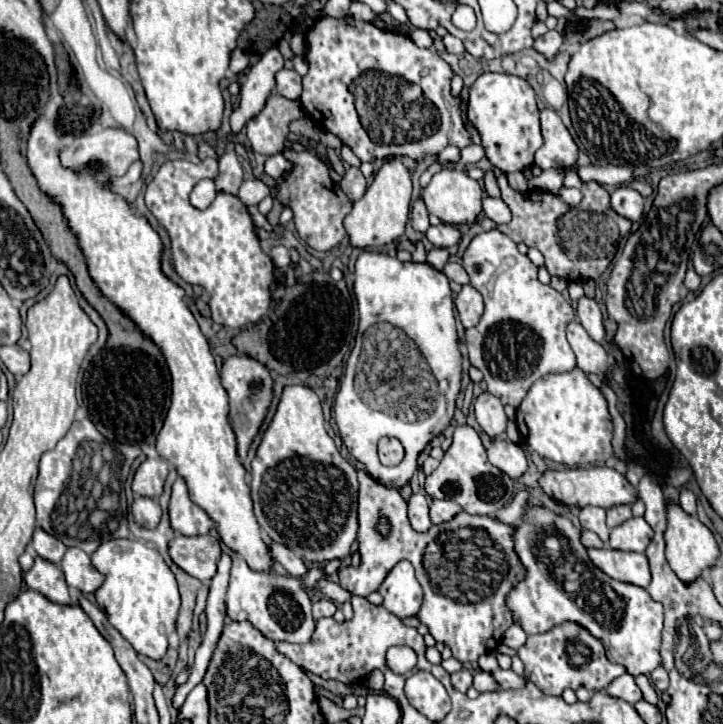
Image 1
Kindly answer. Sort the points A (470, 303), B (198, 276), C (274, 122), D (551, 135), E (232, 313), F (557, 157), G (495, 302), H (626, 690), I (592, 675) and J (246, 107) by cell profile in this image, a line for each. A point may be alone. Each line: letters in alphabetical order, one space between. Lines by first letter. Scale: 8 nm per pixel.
A
B E
C
D F
G
H
I
J

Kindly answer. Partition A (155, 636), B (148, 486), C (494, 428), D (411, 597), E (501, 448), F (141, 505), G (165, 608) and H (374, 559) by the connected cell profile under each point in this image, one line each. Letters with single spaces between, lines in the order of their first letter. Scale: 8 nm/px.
A G
B
C
D
E
F
H

